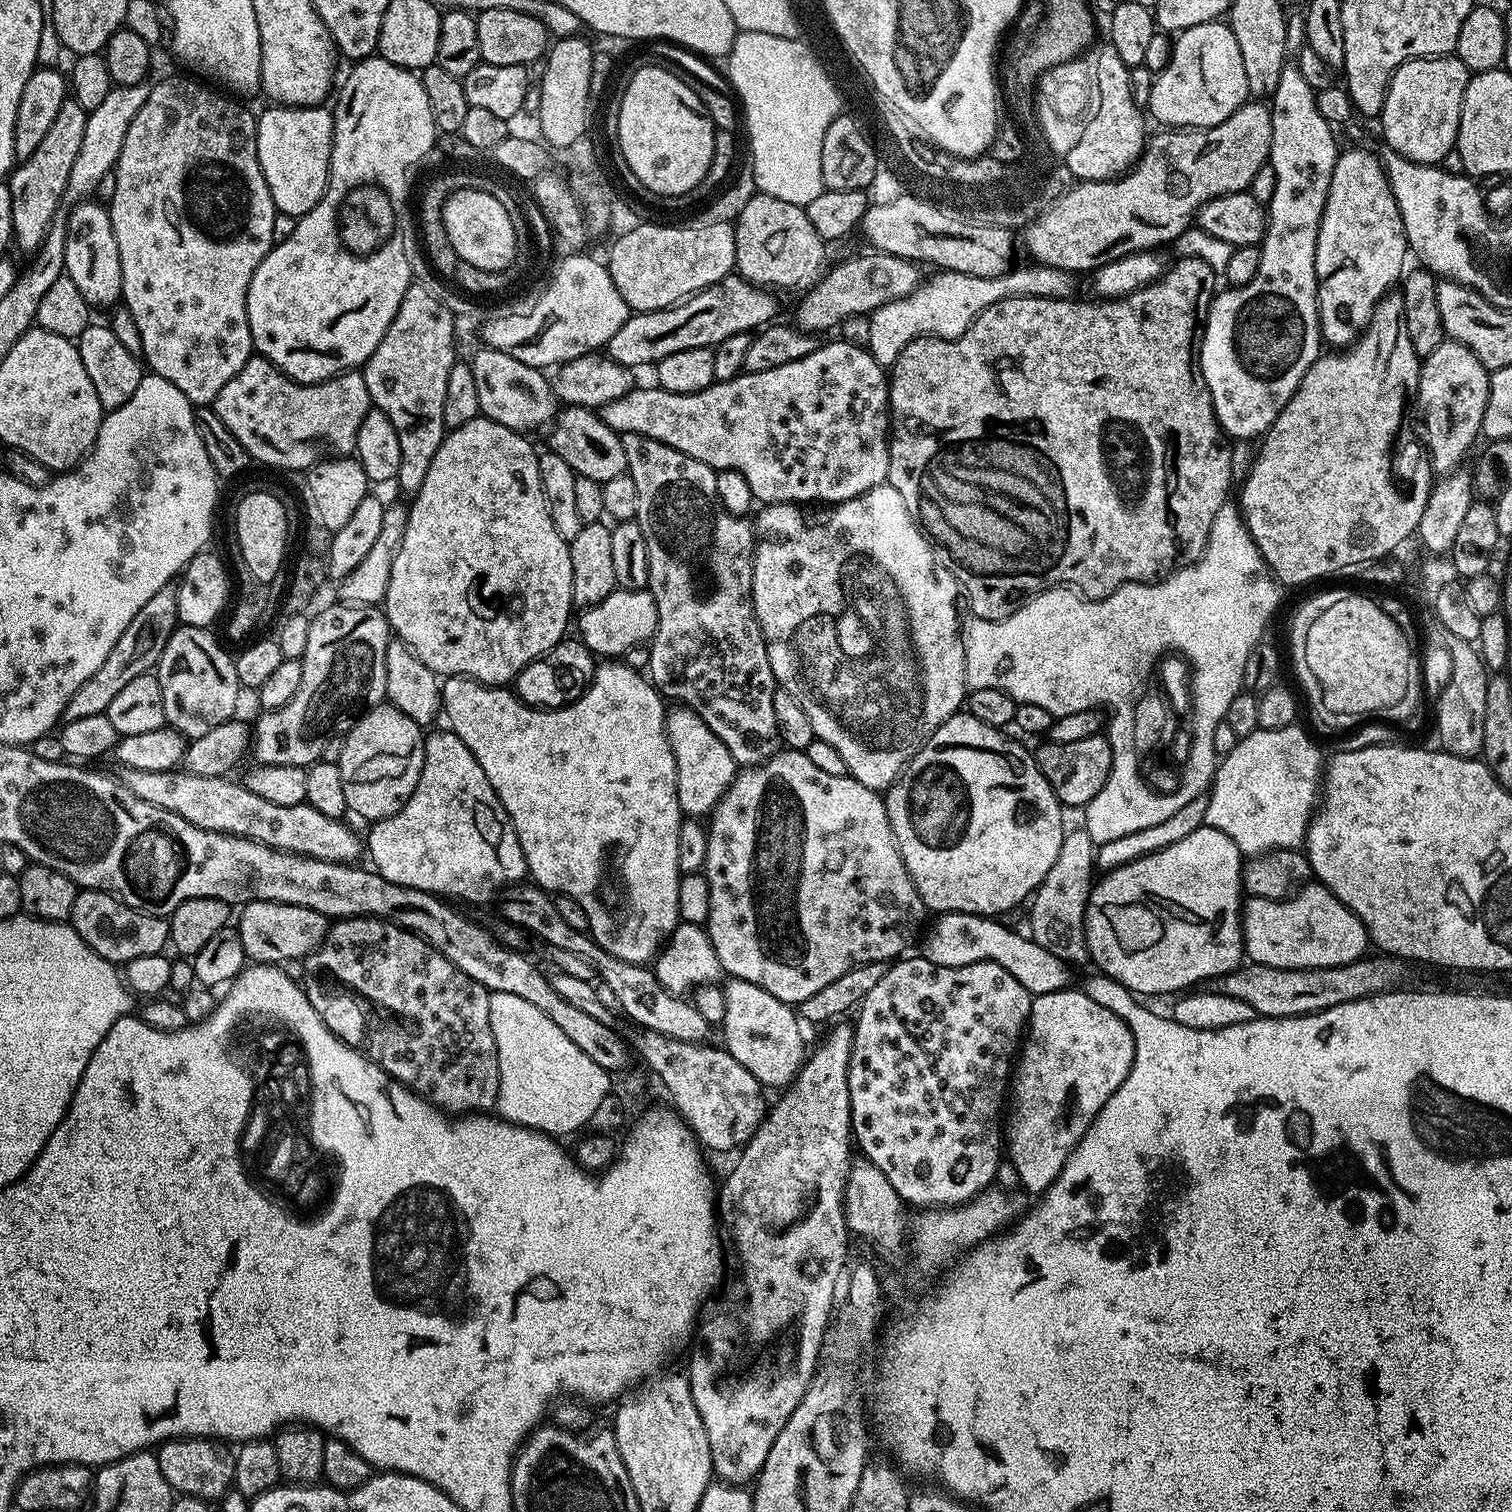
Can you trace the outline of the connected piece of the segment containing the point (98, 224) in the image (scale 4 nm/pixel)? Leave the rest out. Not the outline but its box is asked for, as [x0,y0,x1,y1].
[63,198,122,306]

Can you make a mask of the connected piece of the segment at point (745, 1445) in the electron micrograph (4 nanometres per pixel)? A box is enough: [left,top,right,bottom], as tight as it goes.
[692,1344,821,1485]

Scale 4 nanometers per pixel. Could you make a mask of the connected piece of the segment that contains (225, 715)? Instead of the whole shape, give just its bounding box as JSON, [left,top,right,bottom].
[158,626,242,738]

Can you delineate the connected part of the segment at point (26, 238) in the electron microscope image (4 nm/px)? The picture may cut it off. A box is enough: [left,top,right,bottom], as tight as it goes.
[7,133,79,252]

